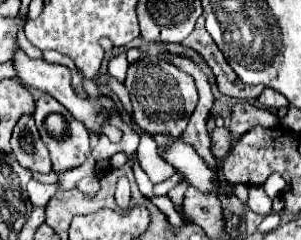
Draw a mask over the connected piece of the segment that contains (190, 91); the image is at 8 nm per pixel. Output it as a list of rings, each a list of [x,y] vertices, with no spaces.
[[[143,57],[137,63],[129,65],[125,87],[133,103],[133,115],[137,125],[149,135],[171,133],[173,137],[179,137],[185,131],[185,125],[197,107],[197,87],[193,77],[165,59],[163,65],[155,65],[155,59]]]

